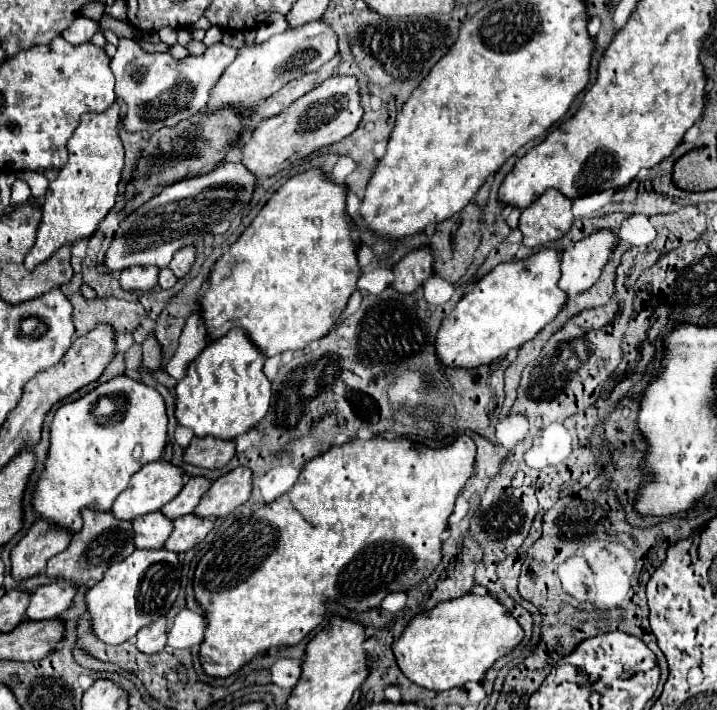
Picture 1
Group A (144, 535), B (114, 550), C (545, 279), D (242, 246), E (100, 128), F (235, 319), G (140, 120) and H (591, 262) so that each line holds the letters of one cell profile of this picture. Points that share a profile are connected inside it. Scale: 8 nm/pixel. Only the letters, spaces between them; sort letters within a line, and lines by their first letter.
A
B
C
D F
E
G
H

